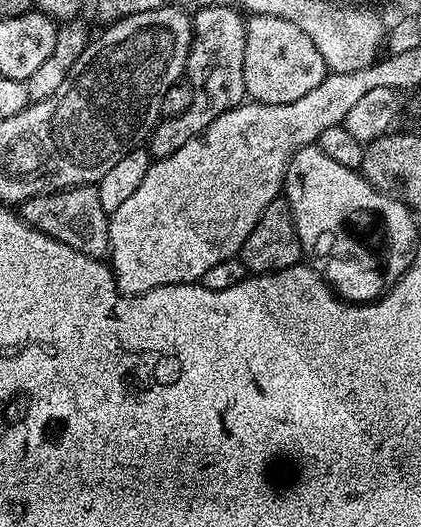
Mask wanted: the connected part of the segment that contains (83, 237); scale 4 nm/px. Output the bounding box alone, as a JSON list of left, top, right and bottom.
[21,185,110,259]

